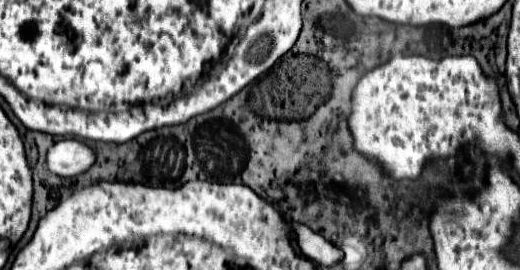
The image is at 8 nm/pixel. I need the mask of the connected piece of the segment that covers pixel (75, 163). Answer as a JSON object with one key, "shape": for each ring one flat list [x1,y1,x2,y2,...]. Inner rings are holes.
{"shape":[[62,139,48,151,48,169,60,177,86,173,92,167,92,161,96,161,96,153,92,153,92,147,78,139]]}

